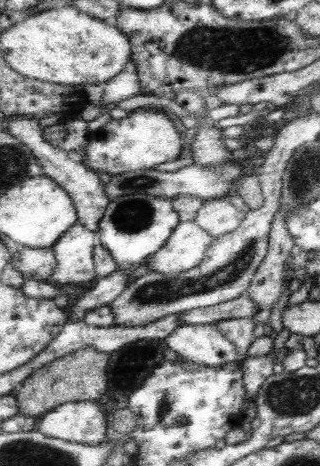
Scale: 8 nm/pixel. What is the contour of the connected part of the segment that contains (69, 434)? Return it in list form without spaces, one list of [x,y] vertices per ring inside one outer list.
[[[67,402],[39,416],[36,429],[48,437],[99,444],[107,438],[109,414],[96,402]]]

